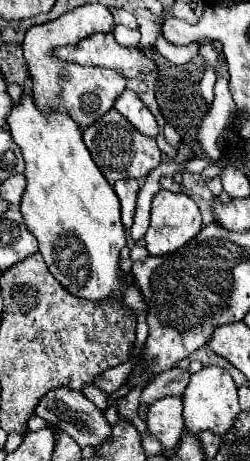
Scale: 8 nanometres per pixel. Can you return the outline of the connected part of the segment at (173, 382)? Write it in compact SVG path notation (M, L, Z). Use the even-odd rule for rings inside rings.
M174 369L174 371L168 371L168 373L160 373L160 377L156 377L144 391L142 391L142 397L140 397L140 417L142 417L142 411L146 409L148 403L156 401L156 399L162 399L162 397L176 397L176 395L182 395L182 387L186 389L190 381L190 373L188 371L182 371L182 369Z

